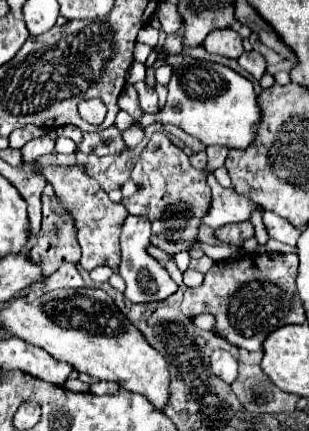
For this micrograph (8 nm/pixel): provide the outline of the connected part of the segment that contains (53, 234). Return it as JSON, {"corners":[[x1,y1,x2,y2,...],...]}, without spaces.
{"corners":[[47,186,43,190,43,228,37,244,29,250,29,260,41,266,43,278,49,278,57,270,57,266,61,266,63,262,79,262,79,258,81,248,77,246,77,232,73,230,73,220,69,218,69,214,65,214,65,210,59,210,57,196,53,194,53,188]]}

